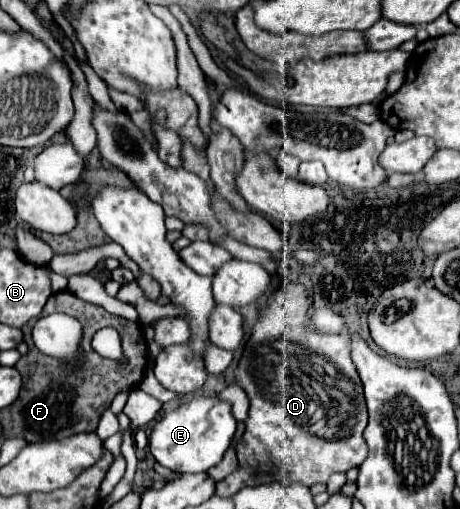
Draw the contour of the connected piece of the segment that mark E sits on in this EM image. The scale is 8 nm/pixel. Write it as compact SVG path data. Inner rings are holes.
M196 397L186 405L166 413L152 429L150 451L154 459L178 473L198 473L214 467L222 461L224 451L236 431L236 419L230 413L230 405L218 397Z

